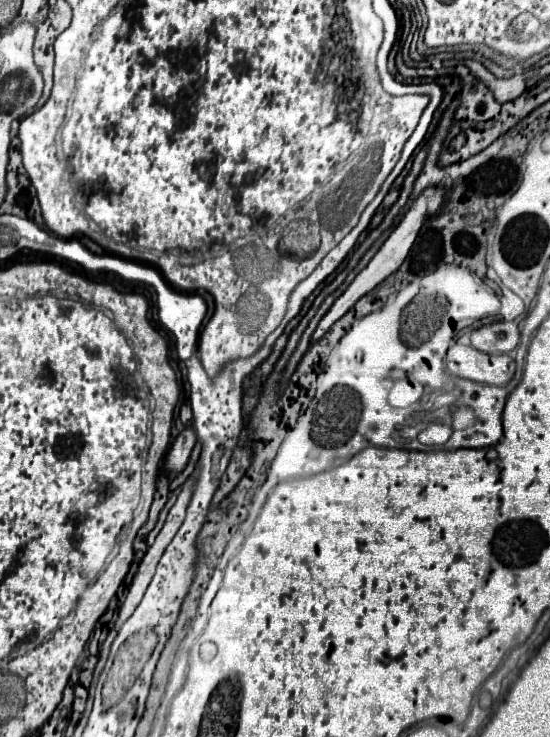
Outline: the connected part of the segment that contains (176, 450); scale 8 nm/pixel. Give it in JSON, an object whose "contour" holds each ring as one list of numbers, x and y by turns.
{"contour":[[188,423,188,425,184,425,182,431,178,433,178,437,176,437,176,441,172,443,172,447,170,447,170,451,168,451,168,457,166,457,166,461,164,461,164,469,170,471,172,477,174,477,178,471,184,469,184,465,186,465,186,461,188,461,188,457,190,457,190,451,192,451,192,447,194,447,194,443,196,443,196,431,194,431,194,427]]}

